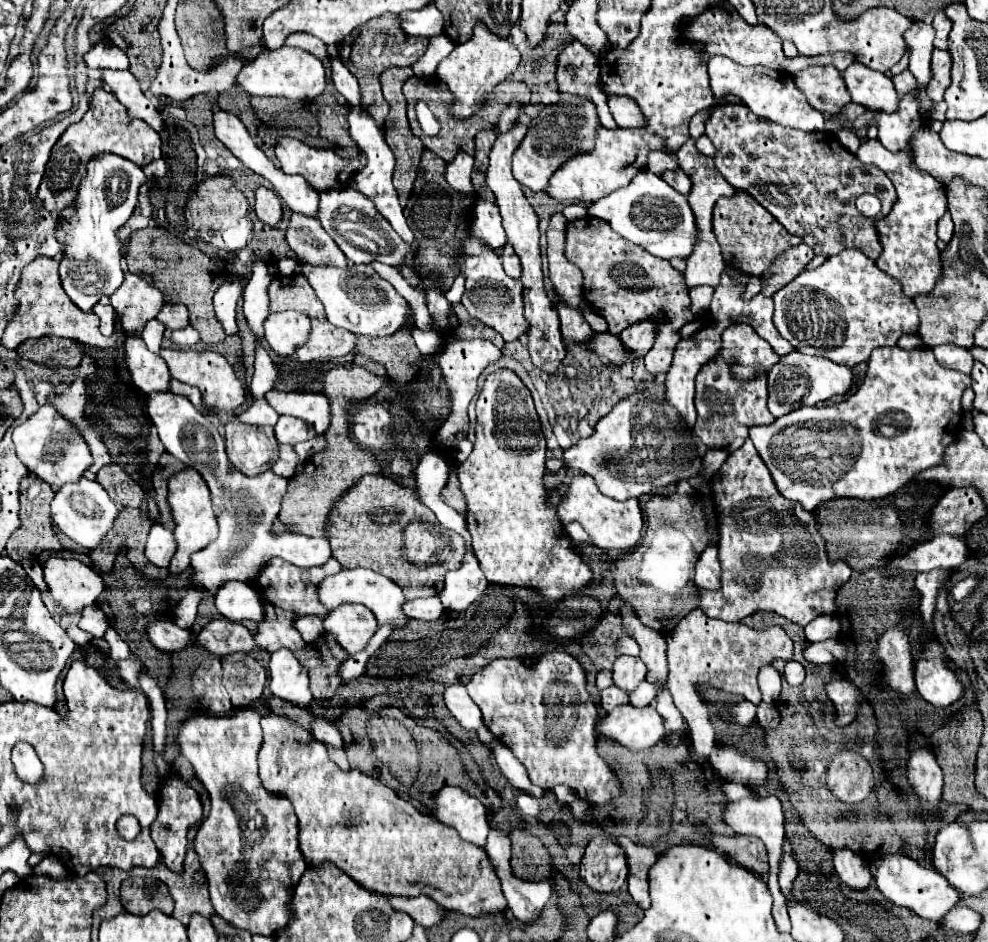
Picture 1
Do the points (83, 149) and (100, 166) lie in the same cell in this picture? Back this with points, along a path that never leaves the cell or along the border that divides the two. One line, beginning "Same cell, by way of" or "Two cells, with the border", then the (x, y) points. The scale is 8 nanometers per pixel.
Two cells, with the border (76, 198), (79, 183), (87, 176), (87, 163), (94, 159), (95, 155), (115, 154), (126, 158), (126, 160), (131, 160), (140, 167)

